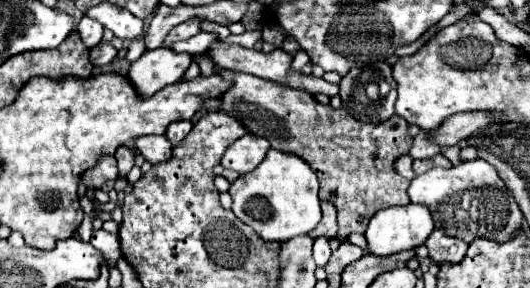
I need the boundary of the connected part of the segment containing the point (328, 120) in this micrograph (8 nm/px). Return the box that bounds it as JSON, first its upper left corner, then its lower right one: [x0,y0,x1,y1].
[221,71,413,243]

